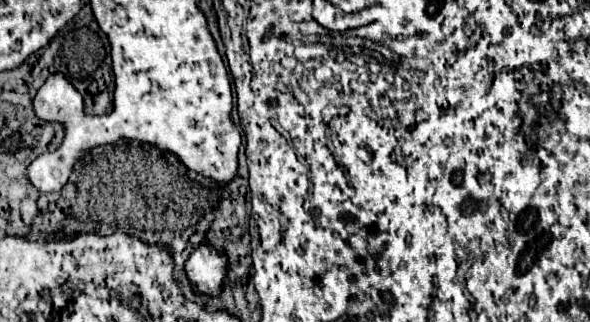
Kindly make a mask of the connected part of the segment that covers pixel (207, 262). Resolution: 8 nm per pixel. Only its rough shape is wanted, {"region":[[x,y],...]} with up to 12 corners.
{"region":[[213,245],[187,259],[195,291],[219,295],[227,259]]}

